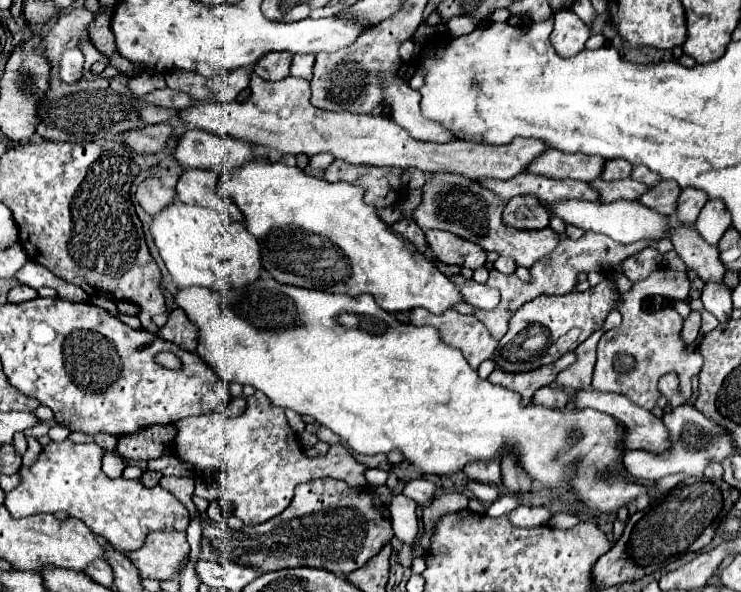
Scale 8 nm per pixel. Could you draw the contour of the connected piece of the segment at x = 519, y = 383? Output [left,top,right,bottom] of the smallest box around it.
[488,353,576,403]

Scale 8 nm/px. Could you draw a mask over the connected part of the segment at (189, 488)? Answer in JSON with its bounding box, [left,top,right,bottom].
[160,477,196,515]

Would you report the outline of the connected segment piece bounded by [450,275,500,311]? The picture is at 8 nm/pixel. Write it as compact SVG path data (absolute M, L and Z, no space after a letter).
M454 275L450 279L458 285L466 303L474 305L476 309L484 309L484 311L496 309L498 301L500 301L500 295L496 293L496 289L492 289L488 285L480 285L474 279L464 279L462 275Z

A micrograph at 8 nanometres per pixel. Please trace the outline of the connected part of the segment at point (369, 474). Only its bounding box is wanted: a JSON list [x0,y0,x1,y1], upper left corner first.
[366,468,388,486]

